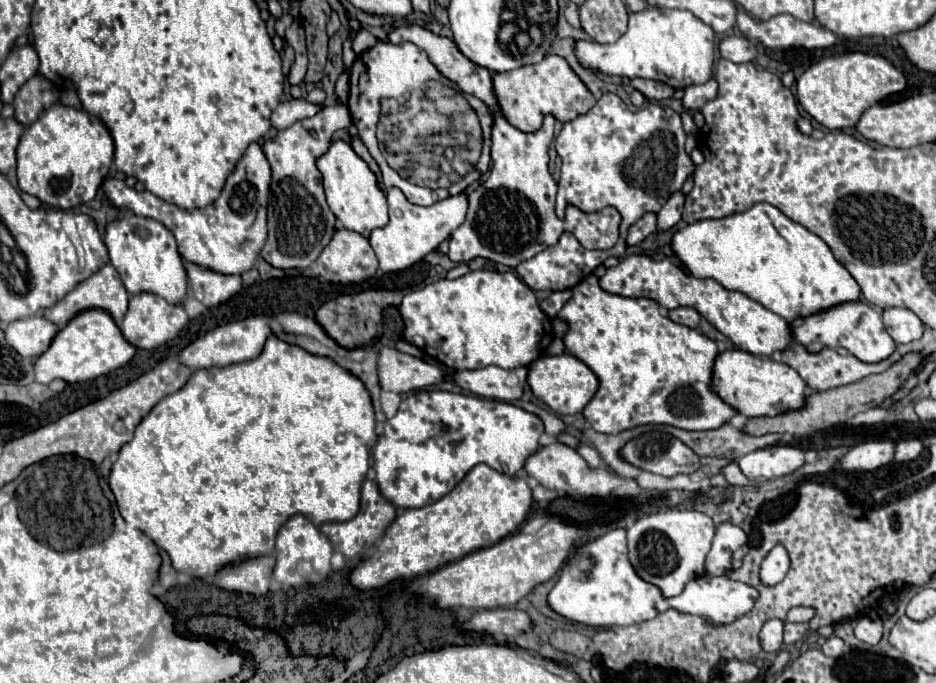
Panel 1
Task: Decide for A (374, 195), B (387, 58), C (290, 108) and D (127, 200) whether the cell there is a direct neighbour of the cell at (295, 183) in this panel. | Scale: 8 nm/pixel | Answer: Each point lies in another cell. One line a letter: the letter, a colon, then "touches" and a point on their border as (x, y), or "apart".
A: touches (323, 186)
B: touches (349, 113)
C: touches (302, 118)
D: touches (268, 197)

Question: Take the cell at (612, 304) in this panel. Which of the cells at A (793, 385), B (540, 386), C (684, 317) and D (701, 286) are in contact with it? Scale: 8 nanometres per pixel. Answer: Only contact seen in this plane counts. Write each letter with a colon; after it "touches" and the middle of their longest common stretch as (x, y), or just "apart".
A: touches (716, 390)
B: touches (592, 372)
C: touches (678, 322)
D: touches (629, 296)

